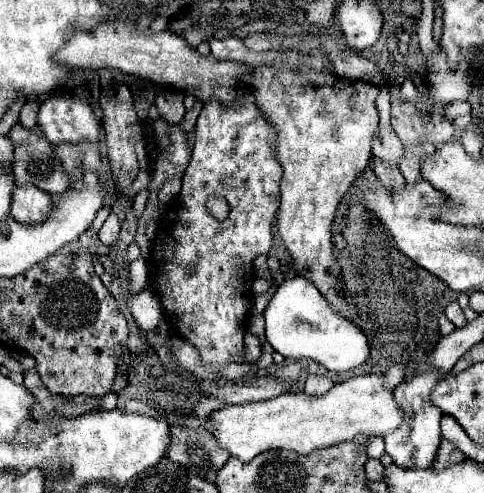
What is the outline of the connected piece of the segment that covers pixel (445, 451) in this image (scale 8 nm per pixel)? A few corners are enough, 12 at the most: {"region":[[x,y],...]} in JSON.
{"region":[[442,440],[432,468],[448,468],[464,454],[448,440]]}

